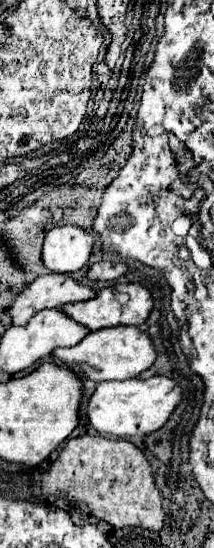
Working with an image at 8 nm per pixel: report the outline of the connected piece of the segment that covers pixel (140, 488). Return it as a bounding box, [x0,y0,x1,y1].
[41,435,165,531]

